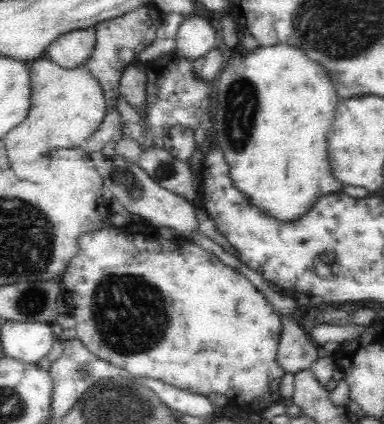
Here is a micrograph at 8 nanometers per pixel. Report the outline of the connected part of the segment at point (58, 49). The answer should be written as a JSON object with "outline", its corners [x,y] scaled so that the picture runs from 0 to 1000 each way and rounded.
{"outline":[[[234,61],[161,78],[125,106],[117,123],[130,134],[130,146],[141,146],[167,165],[193,165],[234,137],[247,116],[245,106],[250,106],[250,75],[245,61]]]}

